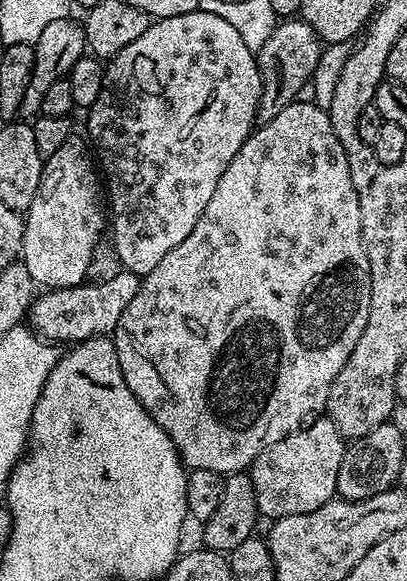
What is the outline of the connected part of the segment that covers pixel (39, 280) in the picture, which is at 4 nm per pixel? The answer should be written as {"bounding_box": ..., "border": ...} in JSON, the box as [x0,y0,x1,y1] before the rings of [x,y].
{"bounding_box":[21,138,105,288],"border":[[[78,138],[67,140],[61,149],[44,160],[37,192],[27,208],[23,226],[23,250],[21,261],[29,269],[29,277],[40,288],[76,287],[88,278],[95,251],[101,246],[105,235],[105,195],[101,190],[101,175],[96,160],[86,142],[78,143]]]}

